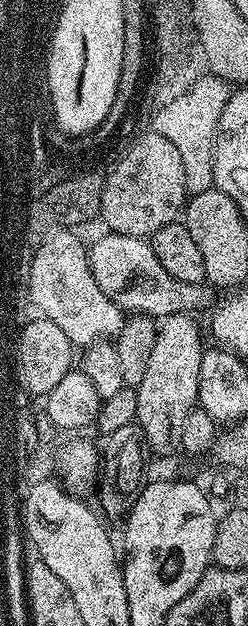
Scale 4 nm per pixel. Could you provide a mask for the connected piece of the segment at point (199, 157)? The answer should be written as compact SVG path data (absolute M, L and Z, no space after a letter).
M201 75L194 80L189 89L182 89L170 96L165 106L153 117L152 132L168 139L183 159L183 175L185 176L185 192L192 195L199 191L214 188L213 184L213 144L217 138L219 115L223 115L223 107L231 92L230 82L222 77Z

